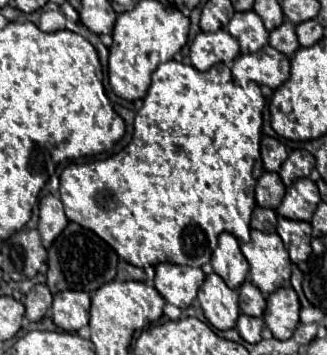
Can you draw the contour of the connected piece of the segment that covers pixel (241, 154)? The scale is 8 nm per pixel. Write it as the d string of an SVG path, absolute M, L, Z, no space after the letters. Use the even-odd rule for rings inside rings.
M167 61L161 63L155 73L153 73L153 81L151 87L147 91L147 97L143 101L141 111L135 117L135 133L133 133L133 141L117 155L107 157L107 159L97 159L97 161L89 161L89 163L71 163L63 173L61 173L61 201L65 207L65 215L69 221L91 229L95 235L99 235L103 241L107 241L115 253L125 259L127 263L135 265L135 267L147 267L149 265L157 265L157 263L175 263L175 265L189 265L189 267L201 267L205 263L209 263L211 253L217 247L217 237L227 231L233 233L239 241L247 241L250 239L250 221L251 213L255 209L255 183L257 179L263 175L263 161L261 161L261 111L263 105L261 101L253 101L247 97L247 93L233 81L231 71L219 63L215 67L211 67L209 71L201 73L197 69L193 69L191 65L185 63L177 63L177 61ZM173 145L181 145L179 153L173 153Z

